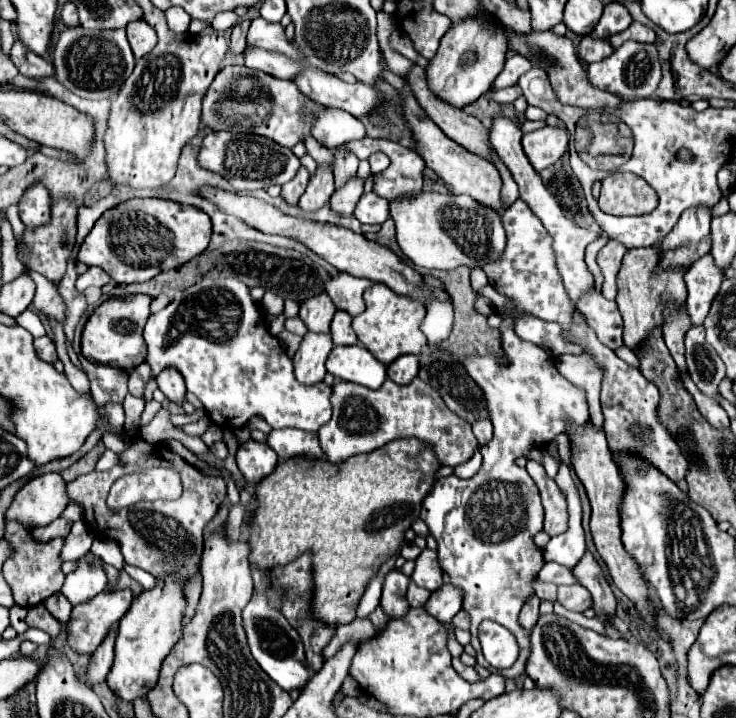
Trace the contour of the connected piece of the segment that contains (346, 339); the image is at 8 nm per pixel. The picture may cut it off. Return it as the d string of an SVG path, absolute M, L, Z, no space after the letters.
M337 310L331 322L331 336L335 346L347 346L347 344L357 344L357 334L351 328L351 316L343 310Z

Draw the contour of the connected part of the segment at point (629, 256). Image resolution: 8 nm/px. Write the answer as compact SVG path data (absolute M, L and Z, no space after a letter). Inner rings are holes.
M655 246L627 250L627 254L623 256L623 264L621 264L621 270L617 276L619 290L617 290L615 302L617 302L623 322L625 322L623 340L625 340L625 346L631 350L641 346L643 340L651 334L651 330L655 326L663 326L663 308L669 298L675 300L679 306L687 298L687 290L685 290L685 282L683 282L687 268L677 266L677 268L655 272L659 266L659 260L661 258L659 258L659 254L655 254Z

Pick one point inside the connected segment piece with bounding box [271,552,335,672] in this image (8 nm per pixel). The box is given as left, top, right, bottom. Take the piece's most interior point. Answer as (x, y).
(296, 577)

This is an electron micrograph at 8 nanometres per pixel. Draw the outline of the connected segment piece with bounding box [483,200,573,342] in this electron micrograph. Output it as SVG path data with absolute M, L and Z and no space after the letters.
M517 200L509 210L503 212L503 226L507 232L507 246L495 262L483 266L489 284L503 296L511 298L517 314L531 314L545 321L558 322L563 328L563 340L571 342L571 314L573 306L567 298L563 280L555 266L555 252L551 250L551 236L531 208Z

